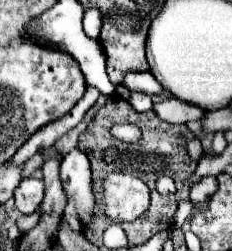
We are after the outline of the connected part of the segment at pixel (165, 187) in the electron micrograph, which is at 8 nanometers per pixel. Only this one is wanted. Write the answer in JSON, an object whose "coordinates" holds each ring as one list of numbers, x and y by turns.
{"coordinates":[[164,174,157,179,156,187,158,192,163,195,173,194,176,192,176,187,173,183,173,179]]}

